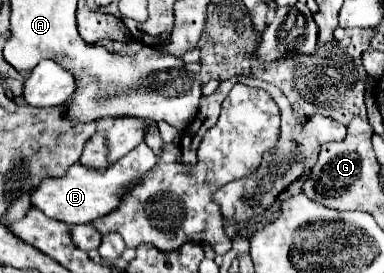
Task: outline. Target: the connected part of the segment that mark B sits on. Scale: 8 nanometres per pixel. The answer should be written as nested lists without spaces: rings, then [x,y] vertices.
[[[140,142],[134,150],[130,150],[124,158],[120,158],[116,164],[108,166],[106,172],[90,172],[86,166],[70,166],[70,170],[62,178],[44,178],[38,188],[30,192],[30,202],[34,208],[42,210],[48,218],[66,222],[66,224],[88,224],[100,216],[110,214],[116,210],[122,202],[124,188],[142,172],[150,170],[156,164],[154,152],[146,146],[146,142]]]

